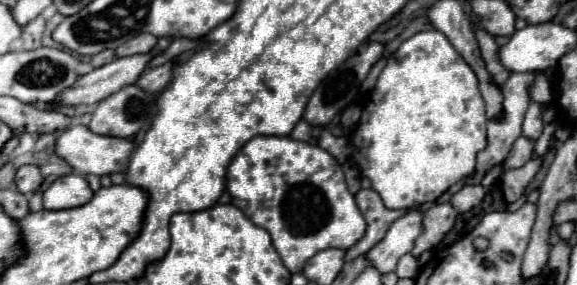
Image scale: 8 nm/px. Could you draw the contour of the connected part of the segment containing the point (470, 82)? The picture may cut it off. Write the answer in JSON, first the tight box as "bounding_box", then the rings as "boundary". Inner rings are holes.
{"bounding_box":[353,31,487,209],"boundary":[[[421,31],[403,41],[381,71],[371,93],[371,103],[367,103],[353,133],[353,159],[363,177],[373,183],[373,189],[381,195],[385,207],[405,209],[421,205],[435,201],[451,185],[473,173],[477,153],[487,145],[485,125],[485,101],[471,67],[441,31]]]}

